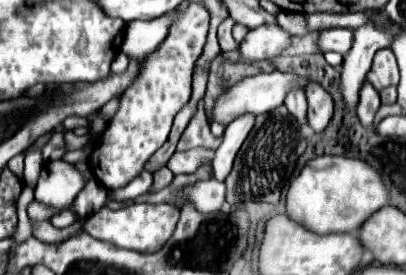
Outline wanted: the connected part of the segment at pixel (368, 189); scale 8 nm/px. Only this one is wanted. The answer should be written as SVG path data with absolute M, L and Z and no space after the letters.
M318 156L310 160L302 172L292 180L288 192L286 192L286 214L290 214L292 220L298 220L298 224L306 224L312 228L312 232L318 234L330 234L330 232L356 232L370 214L380 210L388 204L388 190L382 184L380 174L370 168L362 160L344 158L344 156Z

